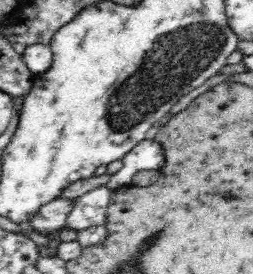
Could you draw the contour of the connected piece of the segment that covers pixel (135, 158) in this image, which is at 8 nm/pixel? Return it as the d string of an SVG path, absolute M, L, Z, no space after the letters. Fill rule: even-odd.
M154 139L141 141L123 158L123 167L109 177L106 185L110 189L131 185L132 177L141 169L159 170L165 163L162 146Z

